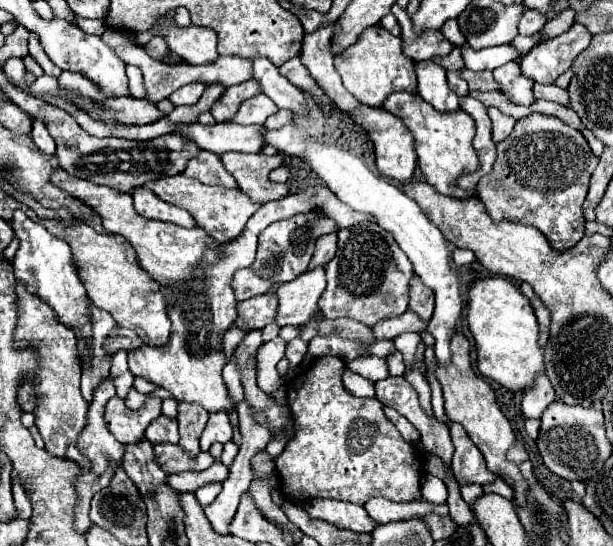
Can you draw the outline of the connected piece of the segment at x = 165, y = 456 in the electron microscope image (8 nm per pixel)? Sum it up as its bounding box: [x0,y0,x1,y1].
[153,443,211,473]

